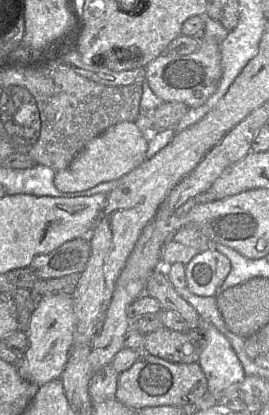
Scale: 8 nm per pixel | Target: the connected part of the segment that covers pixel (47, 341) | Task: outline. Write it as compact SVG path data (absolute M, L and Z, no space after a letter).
M51 295L37 299L27 329L29 346L21 357L20 373L38 387L60 379L74 343L75 314L73 300L67 295Z

